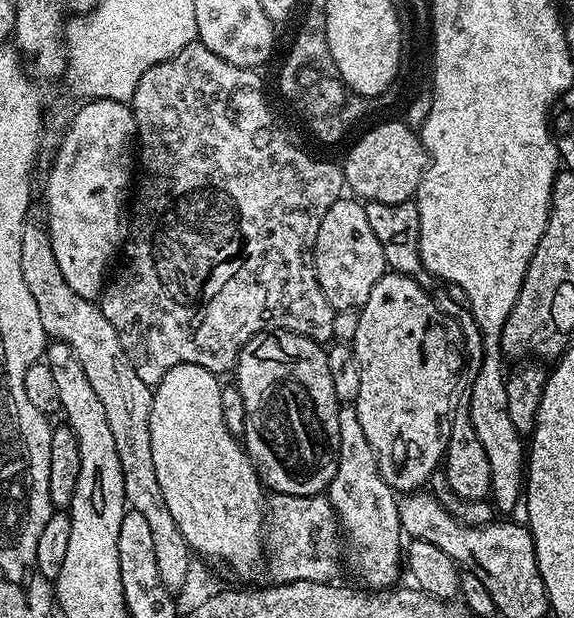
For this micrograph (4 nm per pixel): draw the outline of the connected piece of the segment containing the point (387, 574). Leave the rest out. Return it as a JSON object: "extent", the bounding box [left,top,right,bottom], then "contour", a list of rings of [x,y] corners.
{"extent":[325,406,401,589],"contour":[[[354,406],[339,409],[339,460],[337,473],[325,492],[330,499],[339,526],[345,532],[345,543],[351,546],[351,559],[355,562],[358,582],[367,589],[390,589],[396,586],[401,571],[401,543],[399,547],[399,499],[396,492],[381,477],[373,445],[365,441],[361,421],[357,421]]]}

